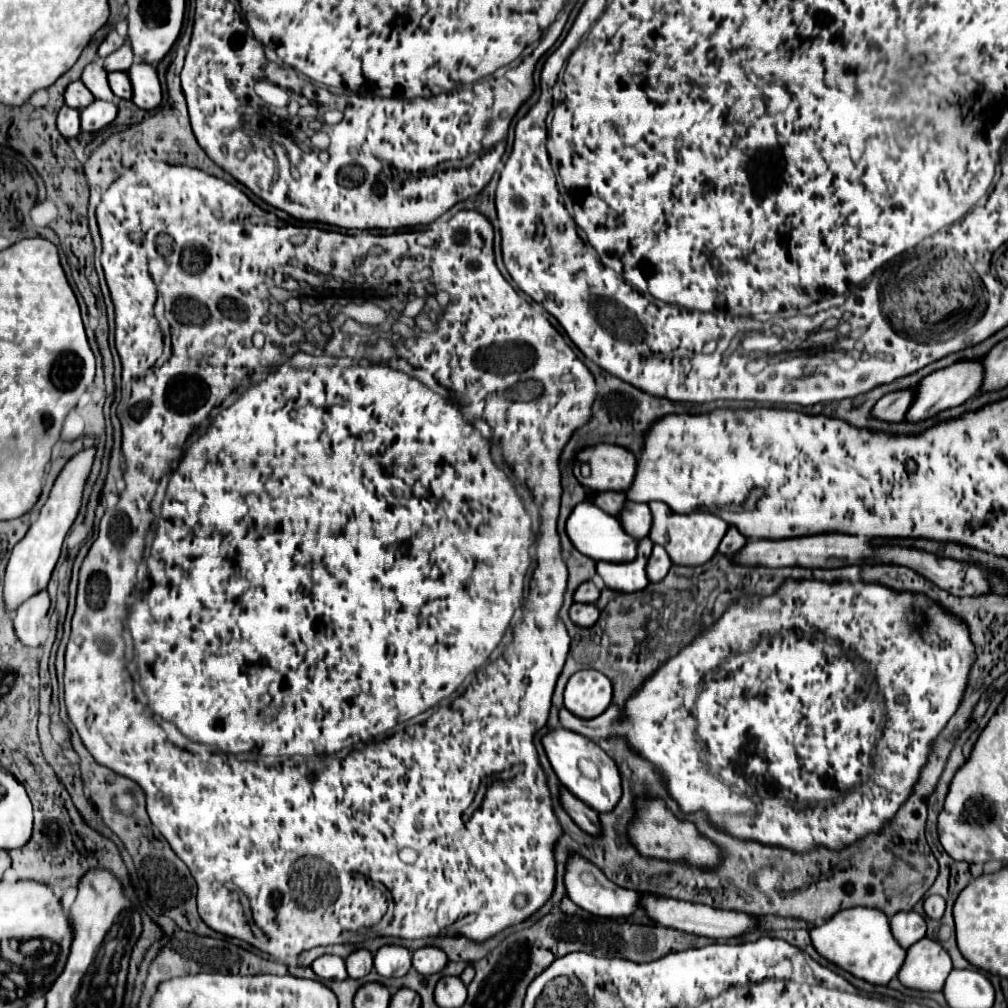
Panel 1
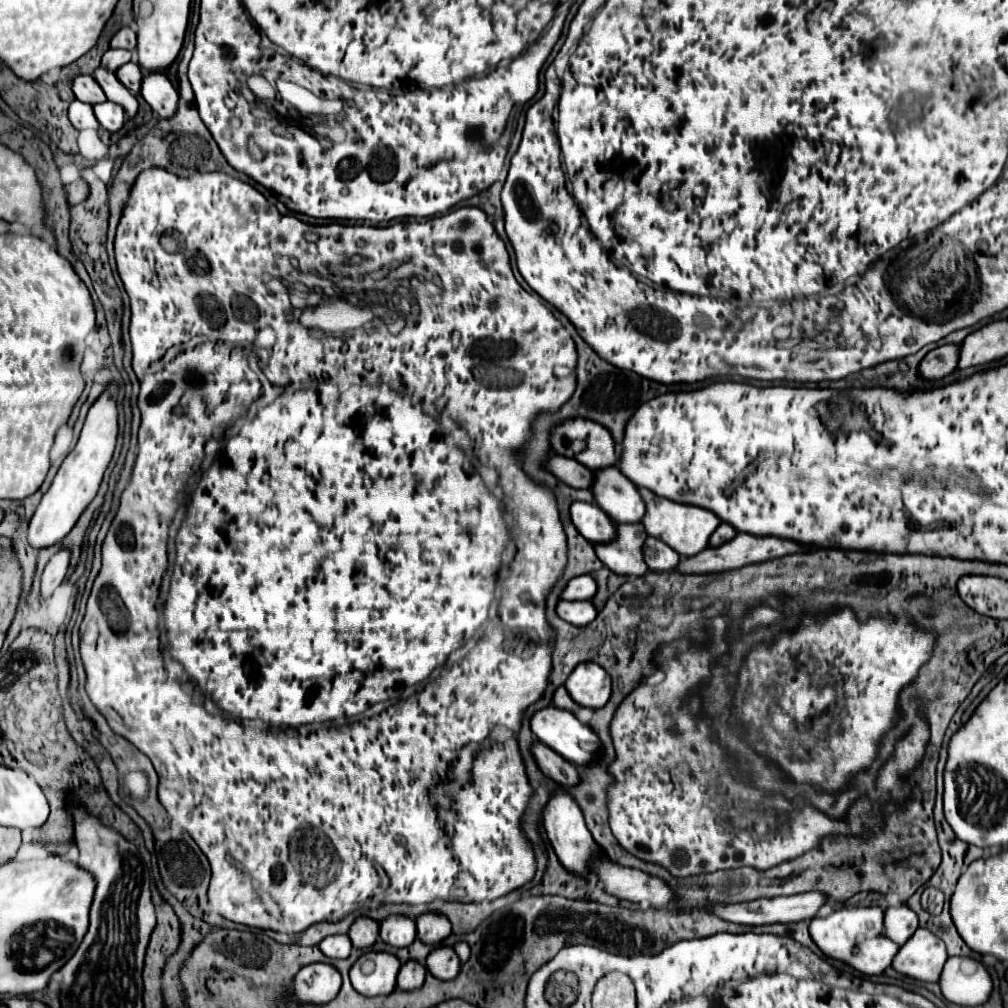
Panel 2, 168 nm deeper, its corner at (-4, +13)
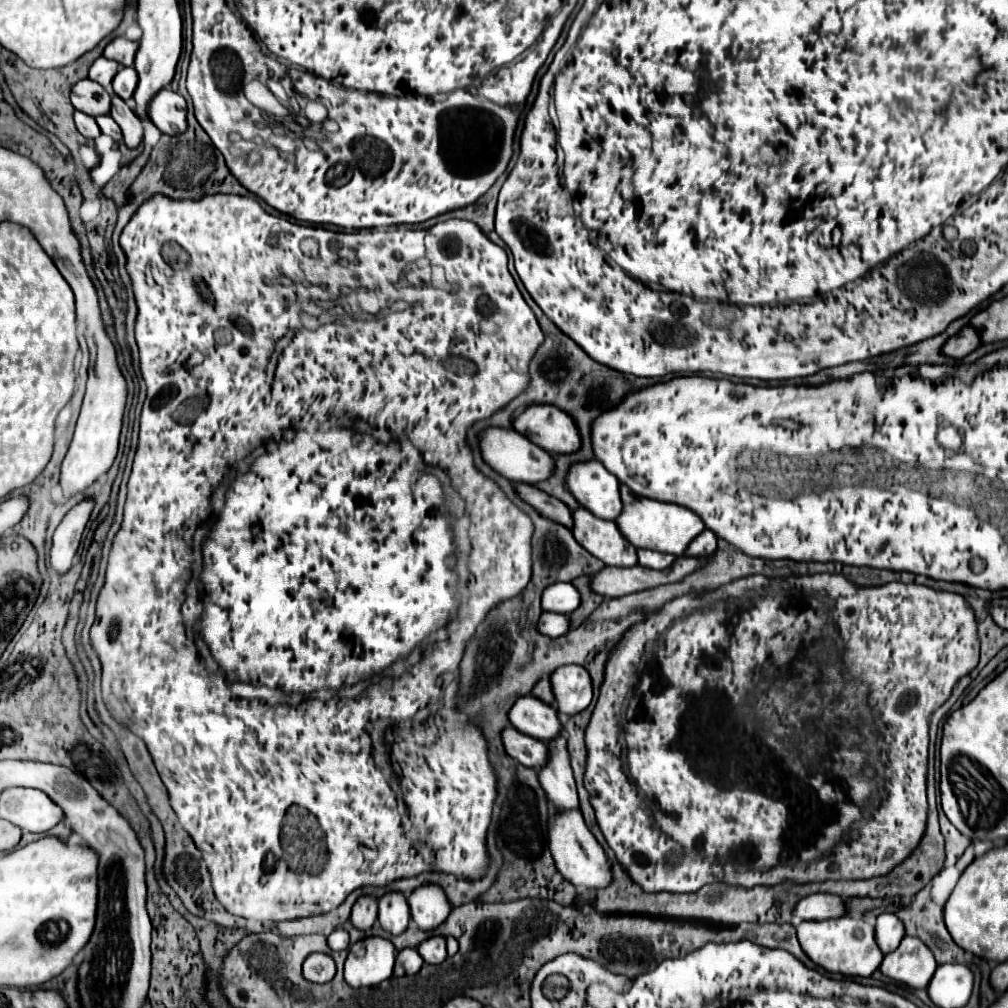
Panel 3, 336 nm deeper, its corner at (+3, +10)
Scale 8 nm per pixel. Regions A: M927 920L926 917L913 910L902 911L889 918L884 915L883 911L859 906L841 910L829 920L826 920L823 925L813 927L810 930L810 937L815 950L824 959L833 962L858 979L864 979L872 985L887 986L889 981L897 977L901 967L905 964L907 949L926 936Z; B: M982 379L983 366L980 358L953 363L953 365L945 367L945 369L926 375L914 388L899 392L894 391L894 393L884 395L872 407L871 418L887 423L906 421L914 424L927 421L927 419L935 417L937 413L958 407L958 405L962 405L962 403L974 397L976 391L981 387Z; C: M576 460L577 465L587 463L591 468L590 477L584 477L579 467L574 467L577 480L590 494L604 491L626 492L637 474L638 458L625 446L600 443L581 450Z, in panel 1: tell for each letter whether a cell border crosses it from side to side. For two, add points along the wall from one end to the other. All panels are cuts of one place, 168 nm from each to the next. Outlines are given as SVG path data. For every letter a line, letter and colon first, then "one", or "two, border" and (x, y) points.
A: two, border (889, 918), (892, 936), (906, 950)
B: two, border (914, 388), (910, 405), (903, 415), (904, 420)
C: one

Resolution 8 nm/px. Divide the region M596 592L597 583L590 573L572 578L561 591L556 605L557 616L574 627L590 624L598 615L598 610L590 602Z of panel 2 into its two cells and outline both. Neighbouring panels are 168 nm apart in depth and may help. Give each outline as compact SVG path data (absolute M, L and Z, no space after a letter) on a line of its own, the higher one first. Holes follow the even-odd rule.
M590 573L582 574L576 578L572 578L565 585L565 589L561 591L560 600L582 601L593 599L597 592L597 583L593 580Z
M560 600L556 605L556 614L561 620L572 624L572 626L582 627L595 620L598 610L590 600Z

